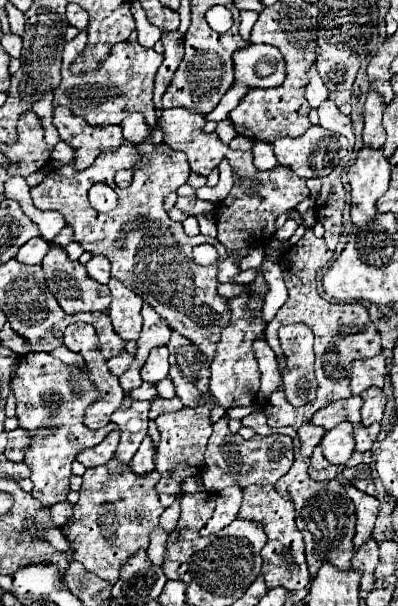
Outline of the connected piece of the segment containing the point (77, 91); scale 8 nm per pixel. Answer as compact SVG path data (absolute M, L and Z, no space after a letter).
M79 31L79 35L65 43L63 49L63 65L61 65L61 83L55 89L55 103L53 105L65 105L75 115L85 117L91 125L119 125L129 113L139 111L143 113L149 127L157 125L155 117L155 103L153 103L153 79L155 73L163 61L163 55L155 53L153 49L141 47L137 41L129 43L117 43L107 59L103 63L103 71L95 75L95 79L67 79L69 63L77 53L83 51L87 43L87 33Z

